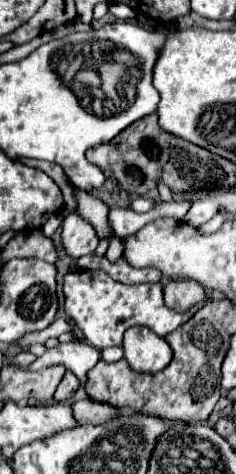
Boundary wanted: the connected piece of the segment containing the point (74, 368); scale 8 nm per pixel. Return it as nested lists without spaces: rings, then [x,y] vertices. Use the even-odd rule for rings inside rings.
[[[69,341],[69,343],[61,343],[55,349],[45,351],[41,357],[37,357],[37,361],[33,365],[29,365],[29,369],[39,371],[43,367],[51,367],[51,365],[65,365],[71,373],[75,373],[75,377],[79,379],[81,385],[87,383],[87,373],[97,365],[99,361],[99,351],[85,343],[85,341]]]

